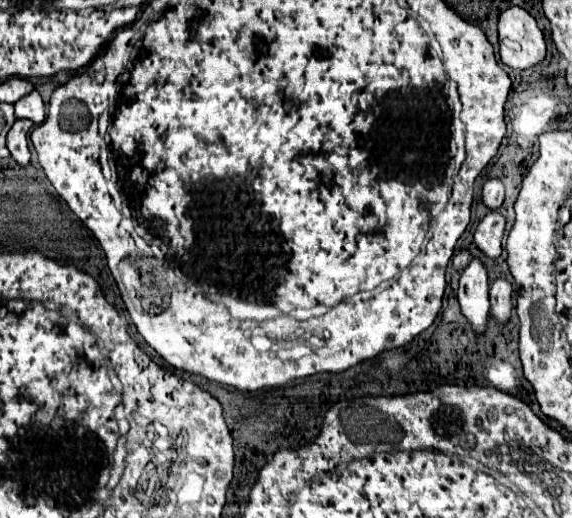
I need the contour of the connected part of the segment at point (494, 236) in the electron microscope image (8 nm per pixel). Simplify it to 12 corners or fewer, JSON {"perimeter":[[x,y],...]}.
{"perimeter":[[489,212],[475,232],[477,248],[491,260],[501,256],[505,218]]}

